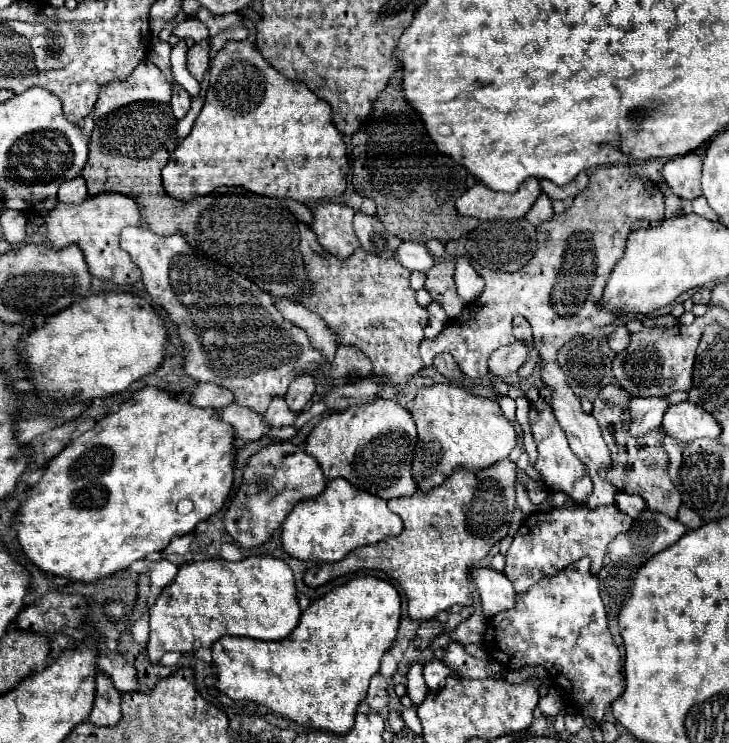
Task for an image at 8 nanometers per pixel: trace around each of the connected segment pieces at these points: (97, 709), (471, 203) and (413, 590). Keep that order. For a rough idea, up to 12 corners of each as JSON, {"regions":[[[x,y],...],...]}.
{"regions":[[[106,672],[96,676],[90,722],[114,726],[120,720],[120,692]],[[536,178],[512,192],[466,190],[458,214],[478,220],[524,218],[540,196]],[[516,464],[392,498],[400,536],[310,564],[304,584],[382,570],[410,620],[470,606],[508,534]]]}

